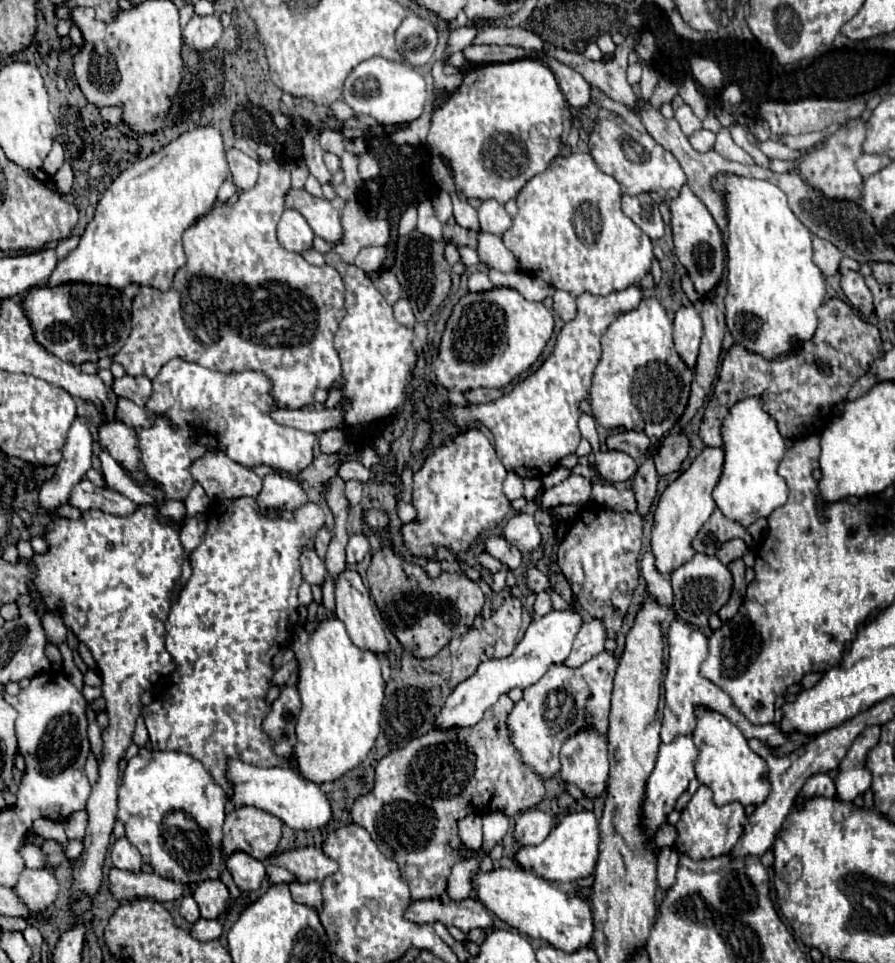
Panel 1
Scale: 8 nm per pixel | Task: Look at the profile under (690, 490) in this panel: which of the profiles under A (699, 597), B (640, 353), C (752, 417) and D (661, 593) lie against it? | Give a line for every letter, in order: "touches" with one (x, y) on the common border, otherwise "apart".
A: touches (682, 565)
B: apart
C: touches (719, 478)
D: touches (656, 567)

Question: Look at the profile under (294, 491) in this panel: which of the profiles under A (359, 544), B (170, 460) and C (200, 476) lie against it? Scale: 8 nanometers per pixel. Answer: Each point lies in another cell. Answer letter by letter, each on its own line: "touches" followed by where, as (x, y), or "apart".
A: apart
B: touches (286, 473)
C: touches (261, 488)

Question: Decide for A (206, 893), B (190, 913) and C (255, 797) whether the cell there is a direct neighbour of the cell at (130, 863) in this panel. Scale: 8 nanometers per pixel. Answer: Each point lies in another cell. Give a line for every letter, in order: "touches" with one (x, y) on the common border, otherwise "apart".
A: apart
B: apart
C: apart

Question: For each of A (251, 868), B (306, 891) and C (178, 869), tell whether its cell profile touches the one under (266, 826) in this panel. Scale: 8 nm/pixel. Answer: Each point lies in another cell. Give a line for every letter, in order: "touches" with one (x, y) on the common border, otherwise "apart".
A: touches (245, 853)
B: apart
C: touches (222, 837)

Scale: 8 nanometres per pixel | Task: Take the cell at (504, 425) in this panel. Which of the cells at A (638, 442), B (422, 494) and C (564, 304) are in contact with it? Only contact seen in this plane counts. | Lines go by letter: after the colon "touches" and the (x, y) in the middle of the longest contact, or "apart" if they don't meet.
A: apart
B: touches (499, 458)
C: touches (576, 310)

